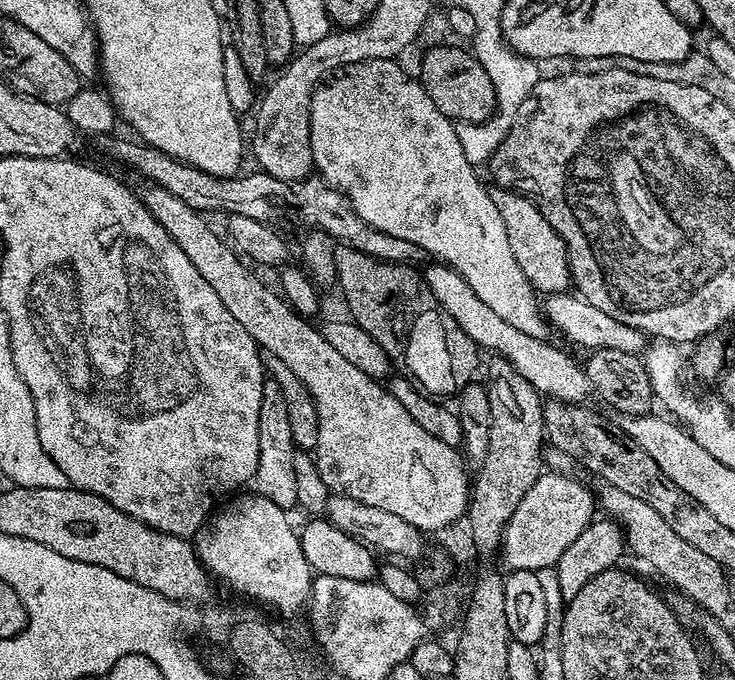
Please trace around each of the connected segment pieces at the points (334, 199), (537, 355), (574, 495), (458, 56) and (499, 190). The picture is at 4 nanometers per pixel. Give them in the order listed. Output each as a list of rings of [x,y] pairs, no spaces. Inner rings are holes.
[[[117,134],[99,137],[100,148],[112,160],[125,164],[132,172],[137,172],[149,185],[161,188],[174,194],[186,202],[186,206],[196,209],[201,214],[208,214],[211,208],[221,208],[224,214],[242,214],[268,224],[274,220],[297,220],[300,224],[309,224],[309,229],[330,234],[337,245],[345,244],[354,250],[362,250],[362,254],[372,256],[375,260],[388,260],[391,264],[411,265],[412,260],[429,259],[422,246],[414,246],[414,242],[402,242],[402,238],[390,238],[390,234],[382,234],[374,230],[354,210],[352,203],[337,188],[331,188],[319,175],[313,174],[307,180],[289,182],[279,180],[263,170],[245,171],[243,174],[229,176],[211,176],[204,170],[198,170],[192,164],[183,164],[178,158],[166,154],[157,148],[150,148],[135,139],[123,140]]]
[[[432,262],[428,266],[422,272],[425,284],[440,301],[440,305],[452,315],[454,322],[462,326],[464,333],[475,342],[477,348],[510,361],[514,370],[518,370],[518,374],[522,374],[522,378],[526,378],[526,382],[530,382],[530,386],[534,386],[541,397],[551,398],[561,404],[583,405],[587,401],[584,399],[588,394],[590,396],[593,387],[580,360],[578,362],[564,352],[556,353],[555,346],[547,344],[547,339],[522,334],[522,330],[517,330],[510,326],[510,322],[498,318],[498,314],[494,314],[494,310],[490,310],[490,306],[486,306],[486,302],[482,302],[474,290],[470,290],[466,278],[462,278],[462,274],[447,264]]]
[[[548,470],[539,476],[534,486],[530,486],[500,539],[498,556],[504,559],[505,569],[536,573],[540,568],[555,568],[562,554],[566,554],[566,546],[570,546],[570,542],[592,523],[598,512],[597,497],[570,477]]]
[[[440,44],[430,49],[420,60],[418,79],[434,106],[438,106],[438,110],[442,110],[449,120],[462,124],[481,124],[496,111],[494,82],[490,82],[490,74],[486,74],[476,55],[467,47],[464,48]]]
[[[499,186],[493,187],[491,194],[494,206],[498,206],[498,214],[502,214],[502,222],[506,222],[506,234],[510,234],[510,250],[514,250],[518,266],[522,266],[522,274],[526,274],[537,293],[567,293],[573,287],[568,251],[554,226],[546,222],[536,201],[529,200],[515,190]]]

